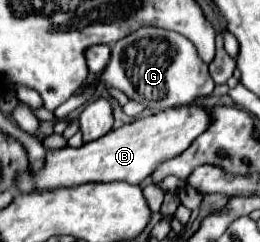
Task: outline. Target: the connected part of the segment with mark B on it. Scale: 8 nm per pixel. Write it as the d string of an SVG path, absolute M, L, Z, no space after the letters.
M186 104L170 110L162 110L154 116L138 118L132 124L120 126L118 130L110 130L100 140L86 142L80 148L62 148L54 152L46 152L46 164L38 174L22 172L18 176L16 188L20 192L32 192L36 188L60 188L60 186L80 186L88 182L128 182L142 184L164 160L170 160L184 152L196 136L206 132L208 124L212 124L212 114L208 108L198 104Z

